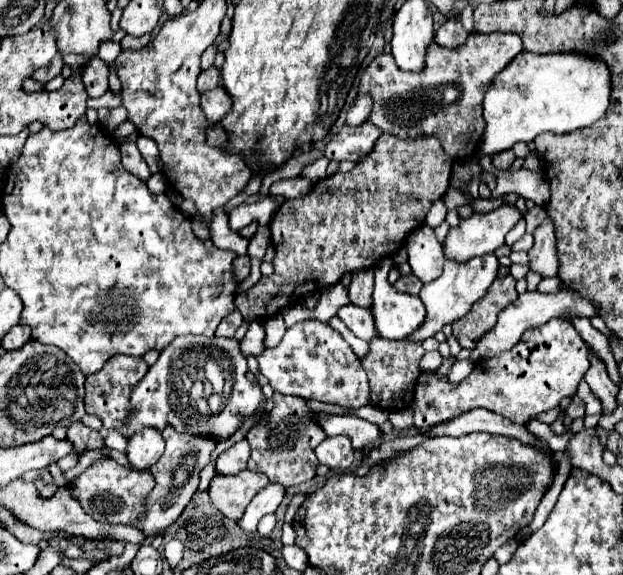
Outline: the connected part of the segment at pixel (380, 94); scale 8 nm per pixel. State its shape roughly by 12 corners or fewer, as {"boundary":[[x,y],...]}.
{"boundary":[[516,33],[428,47],[422,73],[376,57],[360,93],[398,137],[440,137],[462,161],[482,99],[518,53]]}

